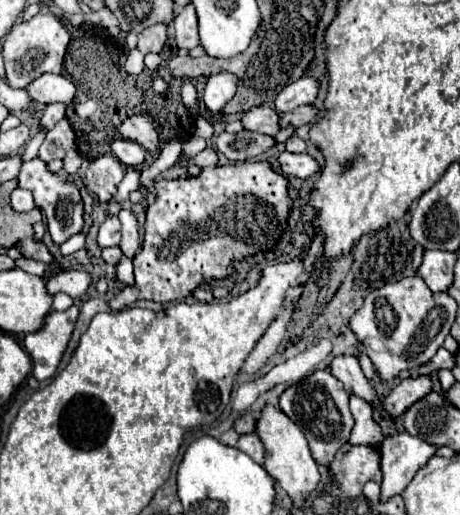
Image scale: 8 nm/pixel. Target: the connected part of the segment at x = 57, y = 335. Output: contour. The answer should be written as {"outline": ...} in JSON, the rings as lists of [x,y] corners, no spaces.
{"outline":[[[74,305],[68,311],[48,315],[38,331],[24,335],[22,343],[28,355],[32,357],[32,375],[38,381],[50,379],[54,375],[62,353],[70,341],[76,319],[78,307]]]}

